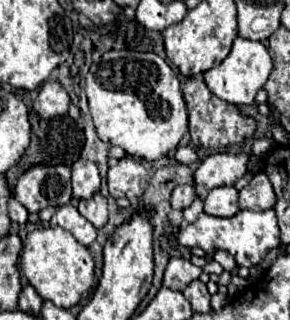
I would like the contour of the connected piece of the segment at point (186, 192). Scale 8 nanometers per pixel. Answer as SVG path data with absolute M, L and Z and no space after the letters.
M176 186L174 190L172 190L172 196L170 196L170 204L172 204L172 208L176 208L176 210L184 210L184 208L188 208L192 202L194 202L194 198L196 198L196 192L194 192L194 188L192 186Z

